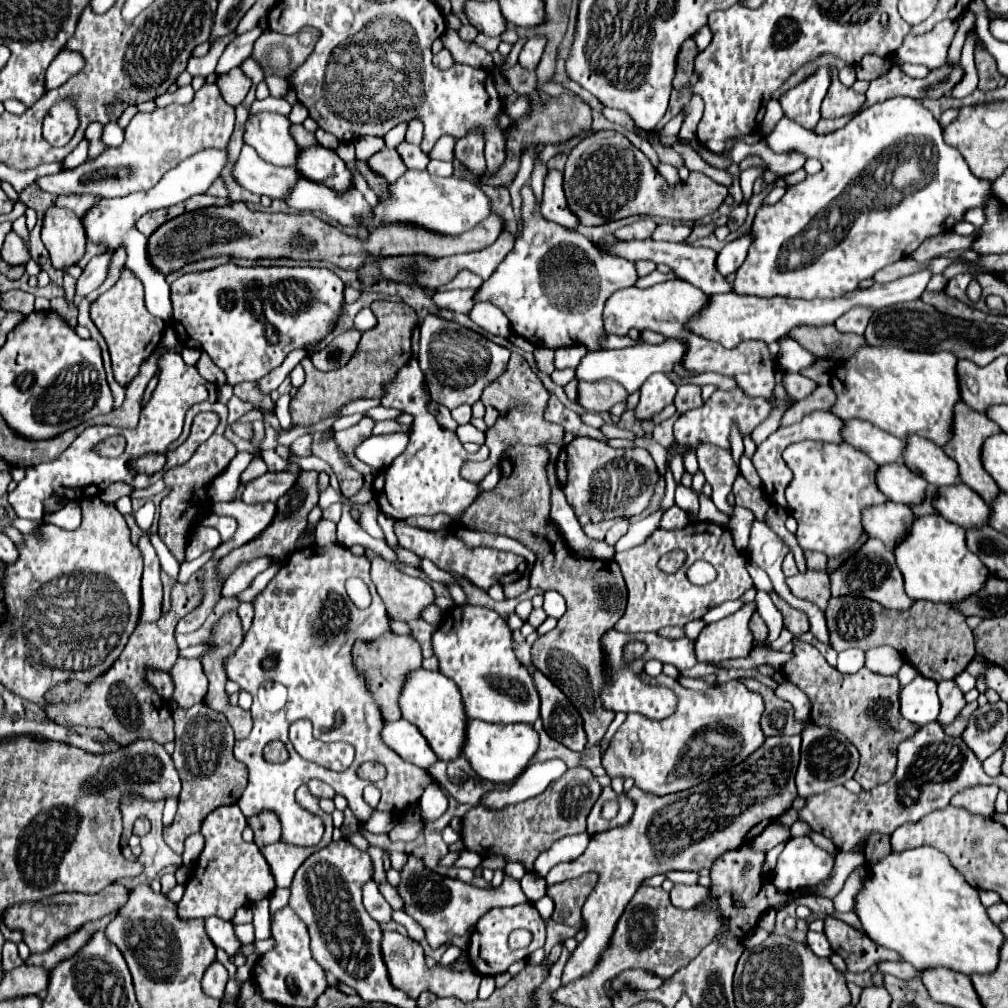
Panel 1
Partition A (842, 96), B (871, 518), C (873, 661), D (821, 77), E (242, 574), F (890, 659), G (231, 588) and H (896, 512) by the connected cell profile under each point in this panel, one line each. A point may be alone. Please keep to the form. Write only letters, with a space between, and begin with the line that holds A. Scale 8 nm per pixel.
A
B H
C F
D
E G

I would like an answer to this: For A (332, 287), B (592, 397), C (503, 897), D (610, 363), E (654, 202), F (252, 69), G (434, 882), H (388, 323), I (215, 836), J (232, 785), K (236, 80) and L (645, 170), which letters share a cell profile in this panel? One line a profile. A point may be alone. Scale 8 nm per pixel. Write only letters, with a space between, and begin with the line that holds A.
A
B
C G
D
E L
F
H
I
J
K

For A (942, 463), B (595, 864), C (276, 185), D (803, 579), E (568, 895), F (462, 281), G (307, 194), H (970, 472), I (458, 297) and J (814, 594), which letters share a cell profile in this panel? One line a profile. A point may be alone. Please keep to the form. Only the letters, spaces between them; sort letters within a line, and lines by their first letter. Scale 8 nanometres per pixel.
A
B
C
D J
E
F
G
H
I

